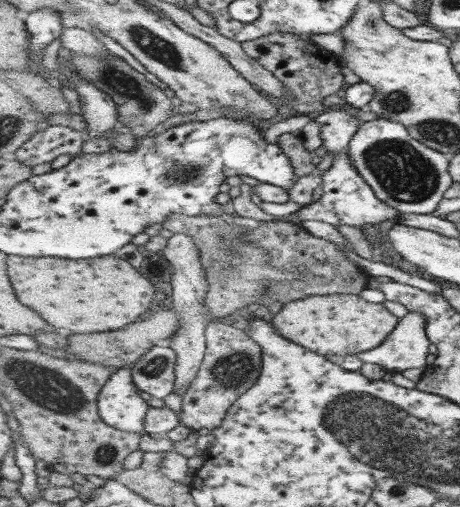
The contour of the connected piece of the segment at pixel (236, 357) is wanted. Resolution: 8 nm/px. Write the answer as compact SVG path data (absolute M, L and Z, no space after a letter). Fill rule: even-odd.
M212 321L206 328L207 350L202 366L196 374L196 380L184 392L180 421L191 430L202 428L213 431L225 422L230 408L258 382L262 372L262 347L258 345L240 325L234 326L224 322Z

